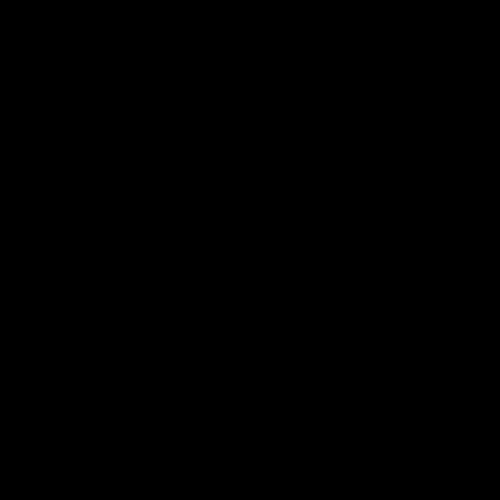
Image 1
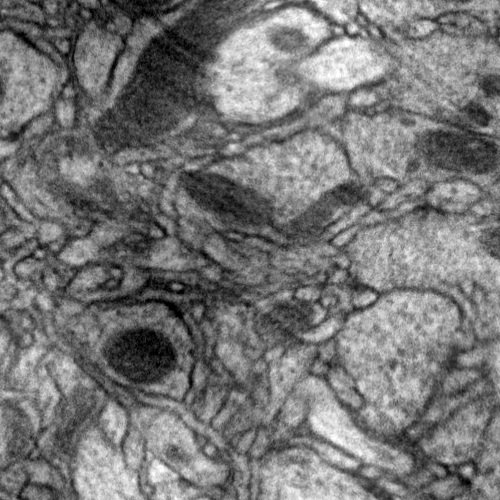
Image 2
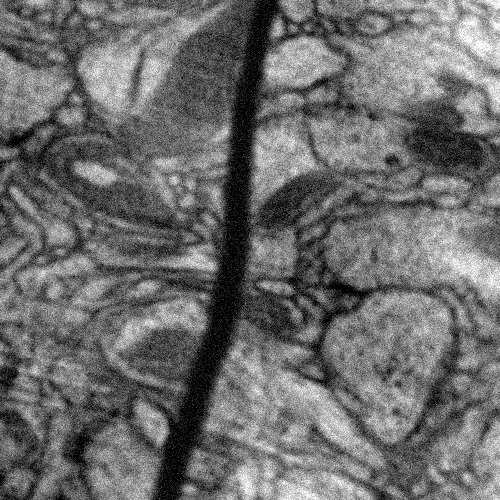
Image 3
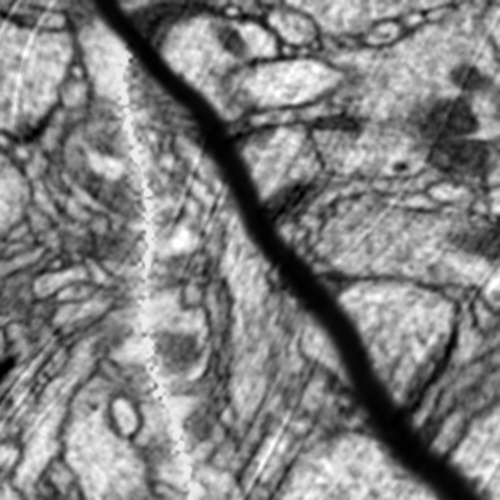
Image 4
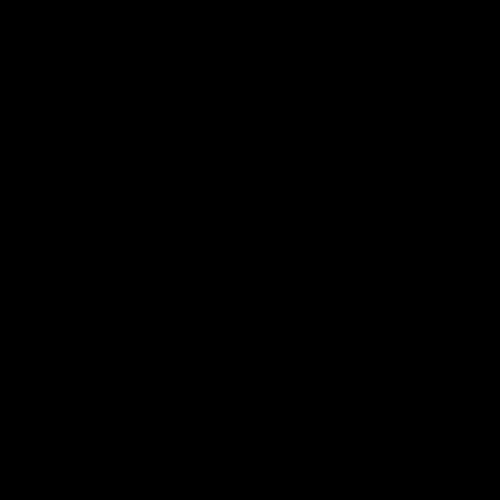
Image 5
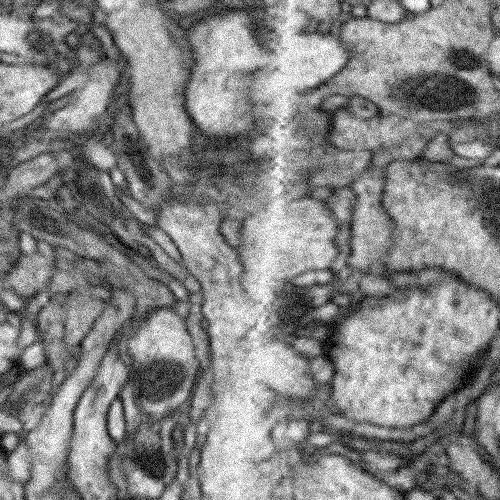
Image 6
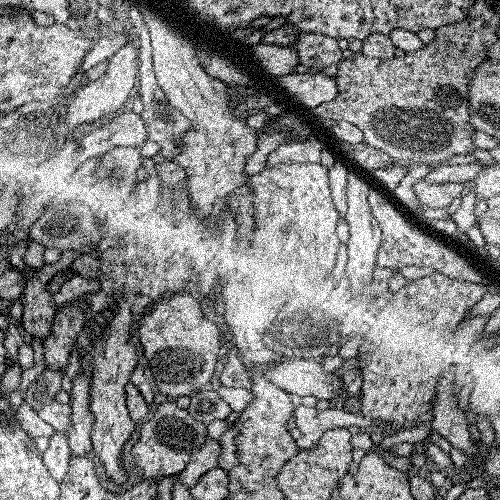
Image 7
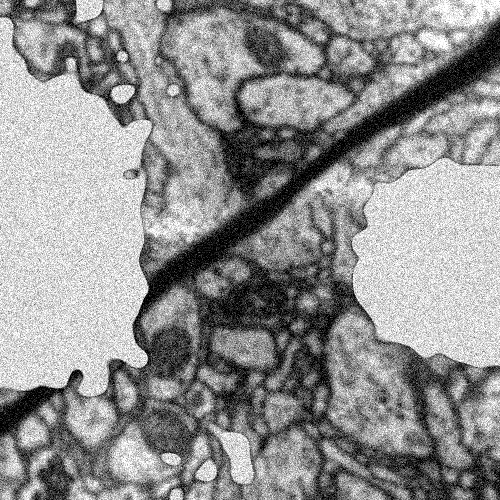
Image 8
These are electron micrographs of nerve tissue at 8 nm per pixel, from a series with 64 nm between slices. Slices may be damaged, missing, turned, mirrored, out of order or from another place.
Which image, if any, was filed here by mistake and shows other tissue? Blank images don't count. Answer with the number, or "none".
none

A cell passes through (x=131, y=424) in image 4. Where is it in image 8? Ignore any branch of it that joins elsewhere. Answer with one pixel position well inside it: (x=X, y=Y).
(x=125, y=390)

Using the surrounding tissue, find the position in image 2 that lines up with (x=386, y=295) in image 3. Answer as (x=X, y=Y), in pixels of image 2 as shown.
(x=399, y=294)

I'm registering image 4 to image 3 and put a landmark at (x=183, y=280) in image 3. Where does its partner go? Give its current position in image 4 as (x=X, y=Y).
(x=171, y=273)

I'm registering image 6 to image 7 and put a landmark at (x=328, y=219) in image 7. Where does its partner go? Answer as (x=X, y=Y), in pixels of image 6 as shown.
(x=325, y=238)

